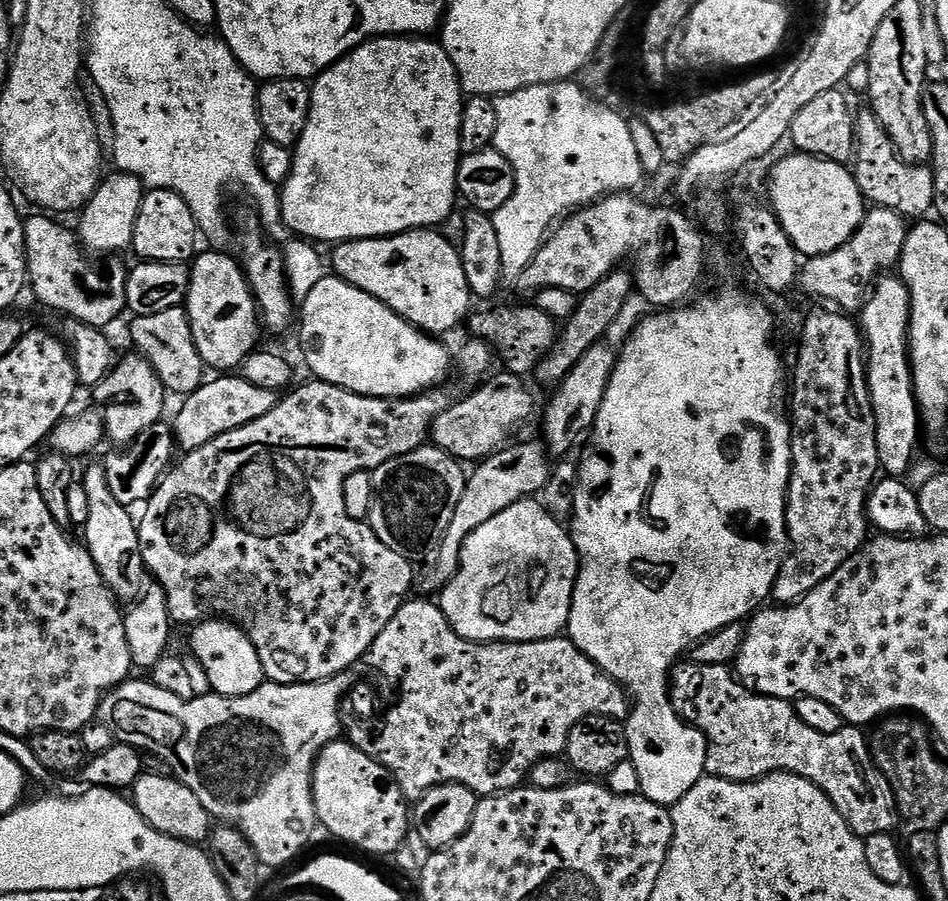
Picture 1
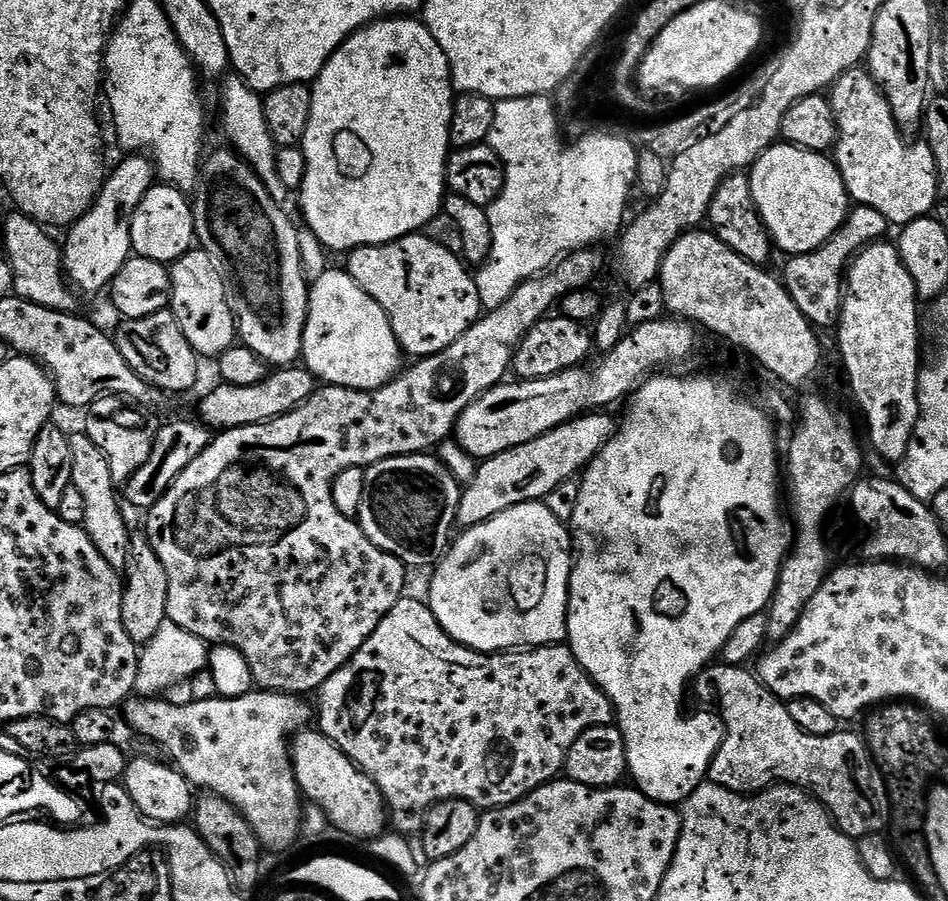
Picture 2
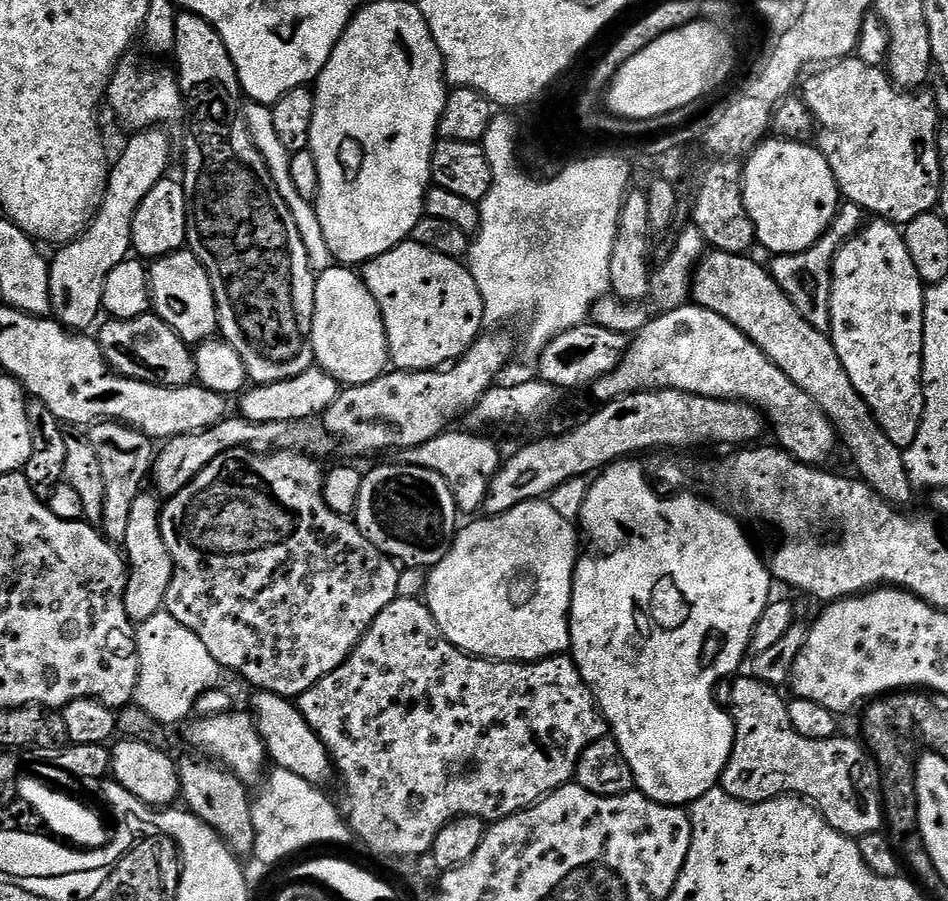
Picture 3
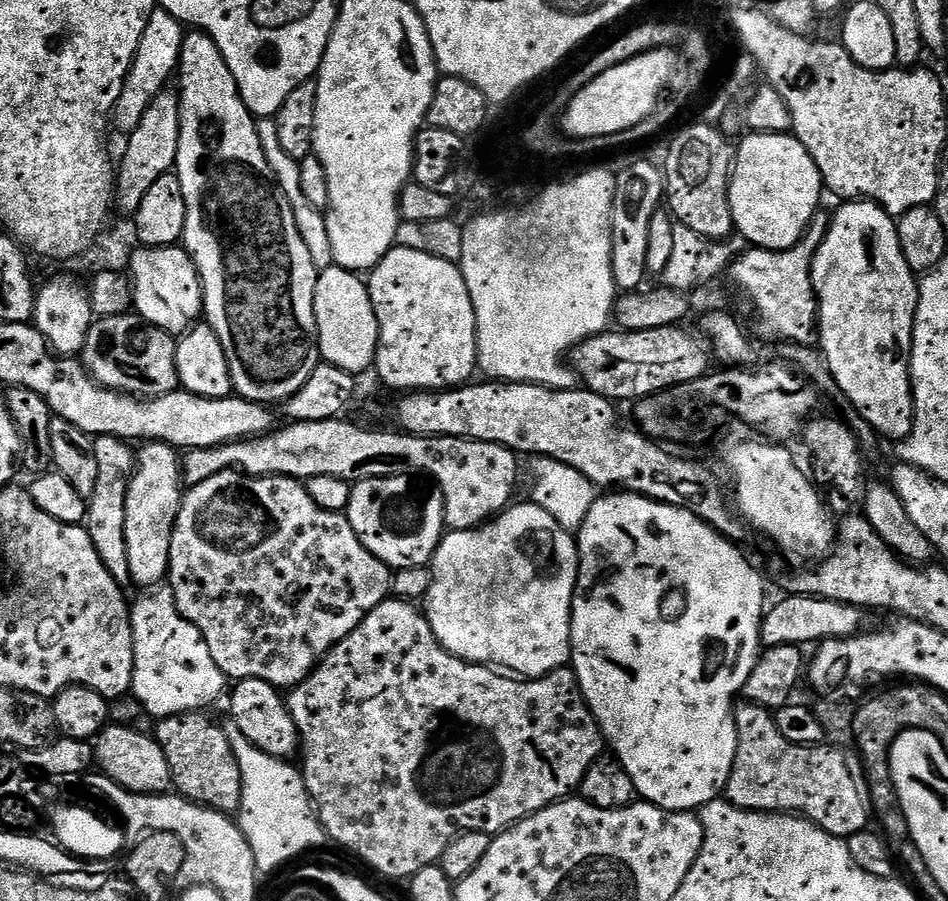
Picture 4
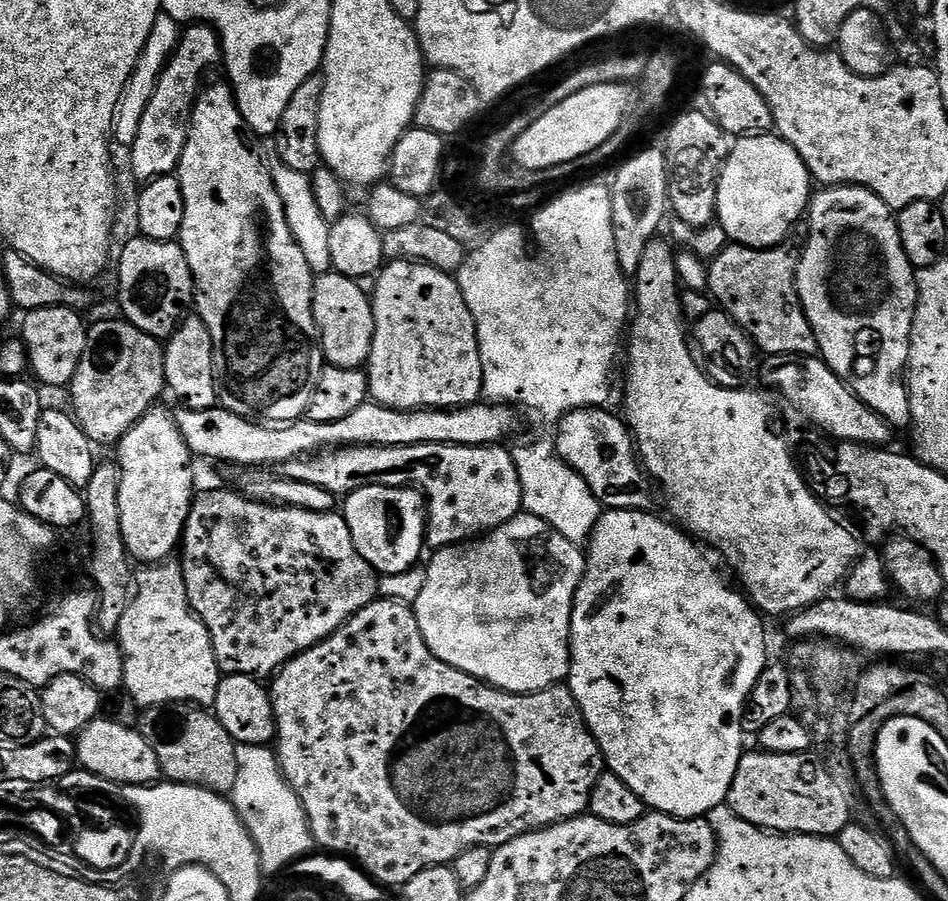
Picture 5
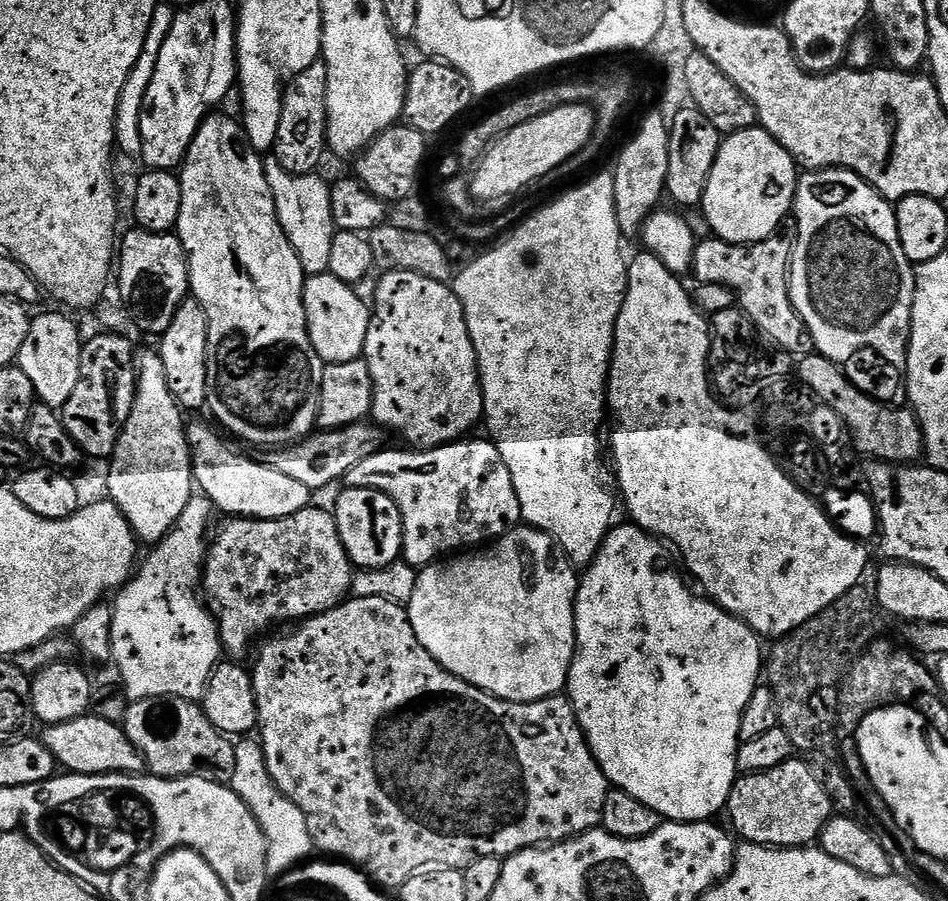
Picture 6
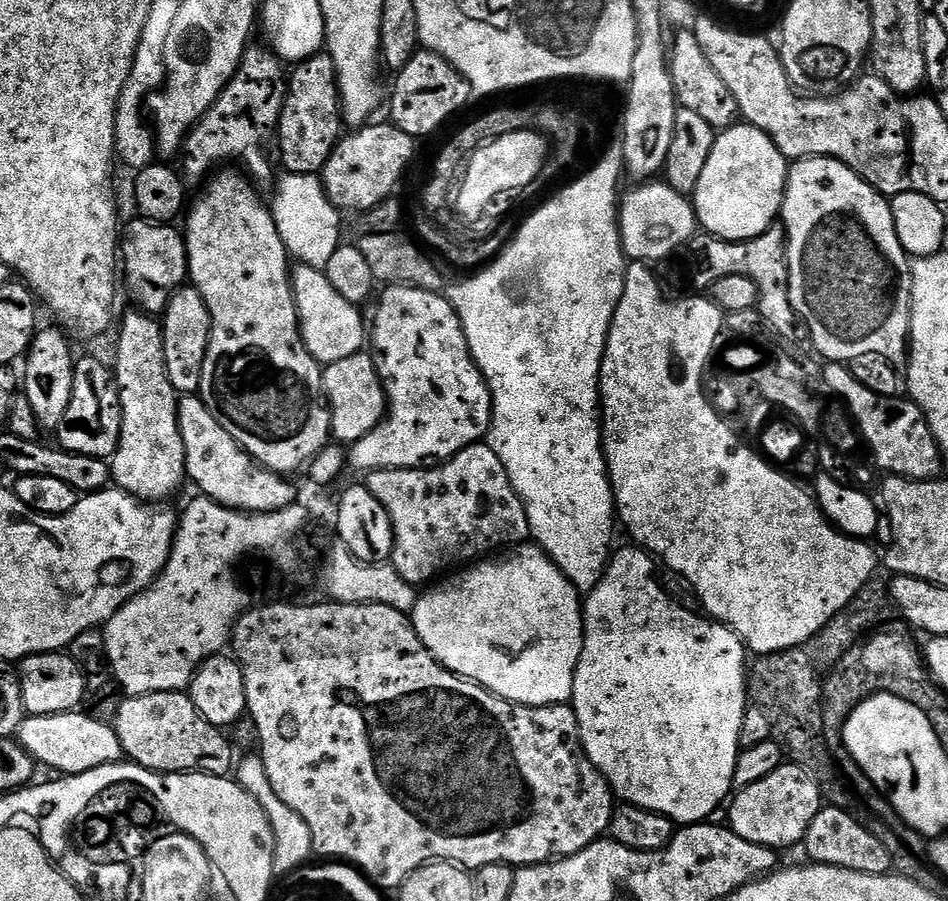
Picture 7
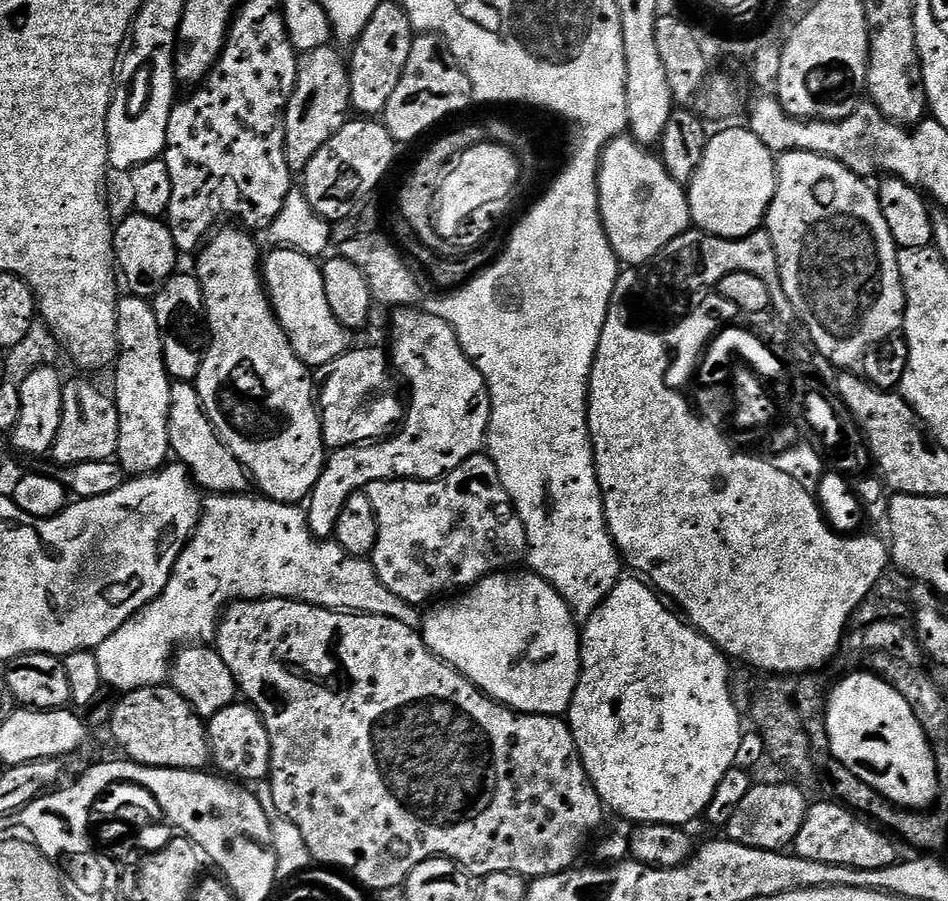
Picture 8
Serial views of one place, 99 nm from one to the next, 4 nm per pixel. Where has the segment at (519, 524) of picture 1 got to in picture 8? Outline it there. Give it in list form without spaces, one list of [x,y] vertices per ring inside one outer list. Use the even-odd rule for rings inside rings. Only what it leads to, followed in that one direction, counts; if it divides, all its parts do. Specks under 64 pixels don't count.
[[[520,570],[491,572],[471,588],[440,602],[445,604],[429,607],[429,612],[425,611],[422,616],[422,635],[434,655],[451,664],[493,700],[516,712],[563,717],[572,704],[574,690],[580,681],[582,628],[570,605],[554,586],[550,586],[550,582],[531,570],[516,571]]]

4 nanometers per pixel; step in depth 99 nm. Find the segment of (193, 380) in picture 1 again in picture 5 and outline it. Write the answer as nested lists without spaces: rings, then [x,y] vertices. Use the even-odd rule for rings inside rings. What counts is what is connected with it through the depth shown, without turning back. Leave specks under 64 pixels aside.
[[[123,318],[117,320],[100,320],[89,327],[86,338],[86,350],[82,362],[70,385],[72,391],[71,415],[76,417],[80,429],[92,439],[93,445],[115,445],[129,430],[136,425],[157,403],[160,395],[165,395],[164,382],[164,349],[165,345],[157,337],[138,330],[138,326],[129,324]]]

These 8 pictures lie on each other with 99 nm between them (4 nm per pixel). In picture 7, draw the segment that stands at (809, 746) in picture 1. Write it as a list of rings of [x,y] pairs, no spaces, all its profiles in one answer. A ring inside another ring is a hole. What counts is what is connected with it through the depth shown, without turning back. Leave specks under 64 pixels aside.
[[[785,762],[774,774],[766,774],[754,786],[741,788],[731,797],[726,824],[738,838],[746,838],[746,842],[781,850],[803,845],[806,830],[810,830],[810,822],[814,822],[821,807],[816,781],[800,765]]]

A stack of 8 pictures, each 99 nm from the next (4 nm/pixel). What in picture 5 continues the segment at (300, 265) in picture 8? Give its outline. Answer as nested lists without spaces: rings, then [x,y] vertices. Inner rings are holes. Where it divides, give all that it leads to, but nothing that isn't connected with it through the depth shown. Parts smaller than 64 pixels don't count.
[[[333,270],[317,275],[312,285],[312,313],[316,315],[316,326],[320,329],[320,346],[324,350],[325,361],[334,368],[363,369],[368,363],[374,334],[372,301],[367,291],[359,288],[357,281],[350,276],[342,276]]]

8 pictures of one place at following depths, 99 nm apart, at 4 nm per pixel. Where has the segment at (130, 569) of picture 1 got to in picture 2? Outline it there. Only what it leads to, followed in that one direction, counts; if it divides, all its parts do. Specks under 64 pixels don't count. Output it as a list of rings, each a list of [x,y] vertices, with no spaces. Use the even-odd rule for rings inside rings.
[[[83,430],[71,433],[72,441],[70,450],[74,450],[74,478],[72,479],[73,488],[82,494],[86,501],[86,518],[82,525],[87,532],[90,542],[110,562],[110,566],[117,570],[124,570],[128,567],[128,559],[132,557],[132,537],[133,533],[128,532],[128,524],[124,521],[124,512],[120,509],[120,500],[116,497],[118,485],[110,474],[110,462],[98,446],[94,446],[92,439]]]

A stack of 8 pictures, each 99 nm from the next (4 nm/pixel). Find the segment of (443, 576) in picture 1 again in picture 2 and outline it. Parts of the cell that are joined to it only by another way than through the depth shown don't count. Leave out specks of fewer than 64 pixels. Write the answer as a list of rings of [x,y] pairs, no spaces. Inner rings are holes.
[[[585,414],[558,426],[552,432],[534,438],[534,442],[522,442],[522,446],[514,446],[510,450],[502,450],[502,454],[494,454],[489,460],[479,465],[477,472],[460,494],[460,505],[456,515],[457,525],[461,529],[472,528],[475,524],[486,522],[515,504],[531,504],[543,501],[562,482],[573,479],[588,463],[602,451],[614,435],[614,420],[608,414]]]

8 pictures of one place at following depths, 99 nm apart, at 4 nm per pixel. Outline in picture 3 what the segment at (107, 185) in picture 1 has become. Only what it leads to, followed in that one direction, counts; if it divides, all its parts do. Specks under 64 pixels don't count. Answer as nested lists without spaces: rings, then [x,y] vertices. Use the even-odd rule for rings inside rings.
[[[157,126],[154,128],[145,128],[137,131],[135,134],[129,135],[132,137],[129,138],[128,145],[121,150],[120,157],[118,157],[117,160],[115,157],[114,163],[111,165],[108,173],[108,192],[104,196],[102,206],[98,210],[98,214],[95,220],[93,220],[92,225],[89,226],[78,239],[71,240],[69,244],[63,245],[63,247],[57,251],[60,253],[58,253],[56,257],[51,257],[50,267],[48,269],[48,273],[50,274],[50,298],[52,299],[51,315],[69,330],[88,330],[88,327],[90,327],[92,323],[95,325],[97,321],[101,319],[99,316],[102,316],[102,309],[104,306],[102,302],[102,290],[104,289],[106,278],[110,274],[110,270],[114,270],[114,266],[118,266],[122,261],[129,259],[130,253],[132,252],[132,223],[134,222],[134,214],[138,210],[138,206],[142,206],[142,198],[146,198],[146,194],[150,194],[150,190],[154,190],[154,186],[158,186],[158,182],[169,175],[168,163],[172,160],[172,140],[164,132],[167,131],[165,131],[163,127]]]

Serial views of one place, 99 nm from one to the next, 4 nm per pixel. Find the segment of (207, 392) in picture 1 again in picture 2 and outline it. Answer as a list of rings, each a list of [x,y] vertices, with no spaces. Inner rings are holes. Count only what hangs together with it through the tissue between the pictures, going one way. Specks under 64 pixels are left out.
[[[284,366],[273,371],[254,386],[234,386],[223,382],[200,404],[199,419],[209,429],[227,430],[251,424],[265,424],[309,400],[315,394],[318,381],[310,369],[303,366]]]

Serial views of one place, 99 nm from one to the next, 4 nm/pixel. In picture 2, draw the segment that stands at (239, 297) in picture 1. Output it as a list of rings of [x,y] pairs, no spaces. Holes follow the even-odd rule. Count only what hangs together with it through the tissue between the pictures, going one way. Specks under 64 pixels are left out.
[[[193,250],[171,265],[172,302],[170,311],[178,318],[186,342],[201,358],[219,358],[237,343],[236,314],[232,310],[230,288],[215,260],[203,250]]]

